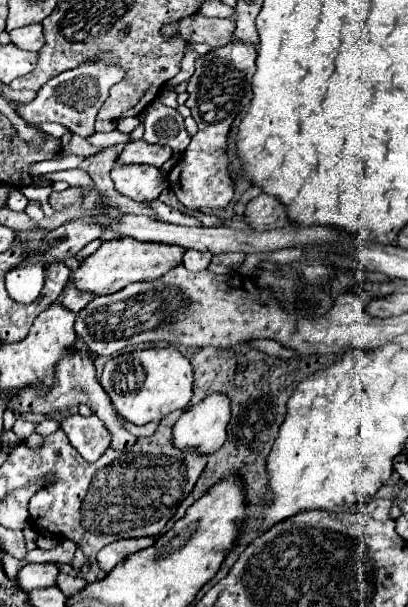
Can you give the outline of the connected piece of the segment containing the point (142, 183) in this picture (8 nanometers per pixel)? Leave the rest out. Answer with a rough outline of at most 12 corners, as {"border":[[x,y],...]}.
{"border":[[114,166],[114,188],[150,204],[168,186],[152,166]]}

